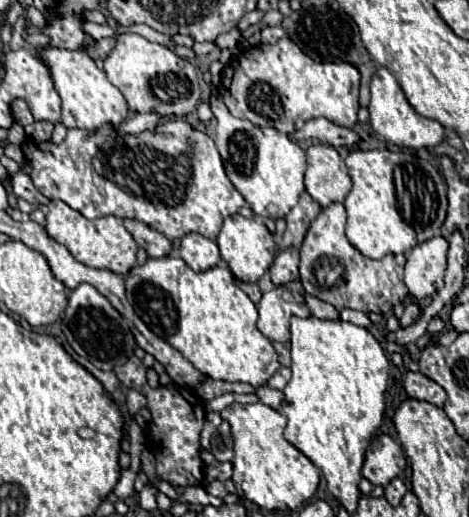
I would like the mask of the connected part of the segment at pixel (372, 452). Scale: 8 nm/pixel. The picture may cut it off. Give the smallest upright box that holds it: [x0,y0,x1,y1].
[362,435,406,487]

